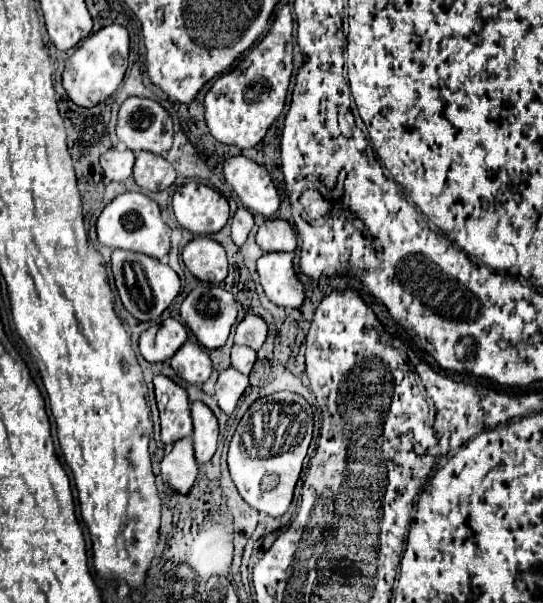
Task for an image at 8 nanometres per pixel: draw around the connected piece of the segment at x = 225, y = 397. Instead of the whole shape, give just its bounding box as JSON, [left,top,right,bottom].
[216,368,248,414]

